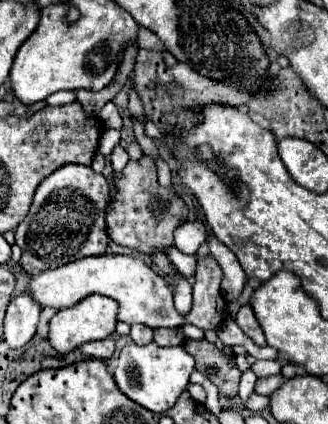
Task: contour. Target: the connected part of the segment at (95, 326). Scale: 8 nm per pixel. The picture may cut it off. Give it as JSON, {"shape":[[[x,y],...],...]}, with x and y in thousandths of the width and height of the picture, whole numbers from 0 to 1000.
{"shape":[[[265,698],[235,722],[168,736],[168,745],[149,759],[143,802],[168,821],[174,835],[204,835],[259,807],[320,802],[326,792],[338,792],[351,783],[351,764],[357,764],[357,712],[345,712],[326,698]]]}

